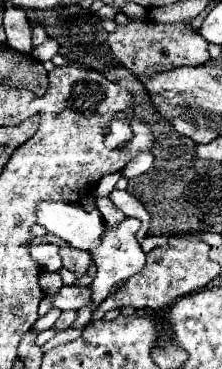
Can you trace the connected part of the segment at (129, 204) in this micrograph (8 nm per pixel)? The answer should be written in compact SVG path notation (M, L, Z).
M113 190L109 198L111 198L111 202L113 202L119 210L125 212L125 216L135 216L135 218L141 220L141 226L136 234L136 238L139 244L141 244L147 236L149 228L149 214L147 214L147 210L145 210L145 208L133 198L133 194L129 194L127 190Z

